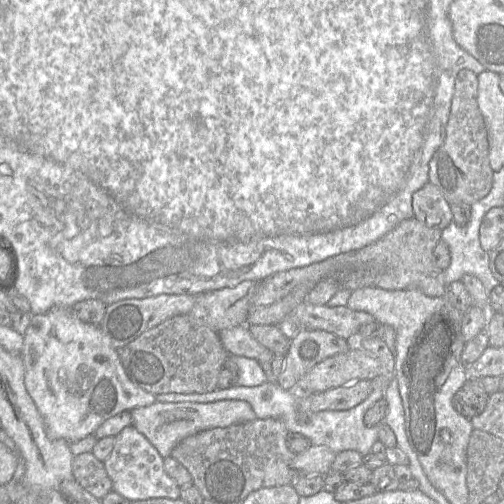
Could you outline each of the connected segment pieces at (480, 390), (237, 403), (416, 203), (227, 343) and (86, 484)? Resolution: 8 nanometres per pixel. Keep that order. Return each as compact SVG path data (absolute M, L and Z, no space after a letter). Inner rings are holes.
M468 379L454 394L455 409L469 420L483 412L489 399L489 394L478 379Z
M221 400L208 403L155 402L149 406L135 408L130 413L132 426L149 440L163 458L170 456L177 444L191 435L257 419L251 405L243 400Z
M431 182L413 194L412 207L414 217L429 228L444 230L453 221L450 204Z
M246 324L223 329L218 335L229 355L243 356L257 361L270 361L274 355L251 335Z
M91 452L73 457L72 474L82 488L99 500L112 490L112 480L105 470L104 463Z

